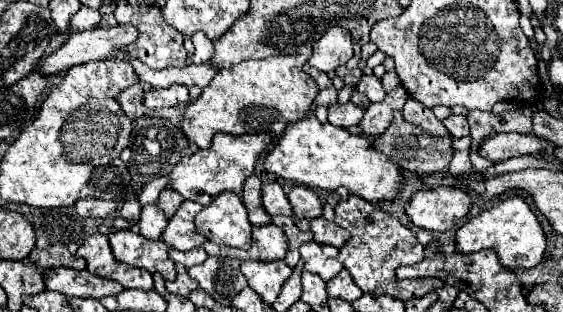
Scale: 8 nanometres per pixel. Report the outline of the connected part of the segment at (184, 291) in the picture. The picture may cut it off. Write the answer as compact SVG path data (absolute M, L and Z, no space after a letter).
M177 264L177 280L175 280L175 284L177 284L181 296L189 296L189 292L199 288L197 282L187 274L187 268L181 266L181 264Z

